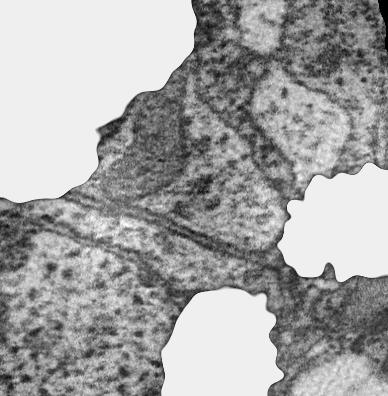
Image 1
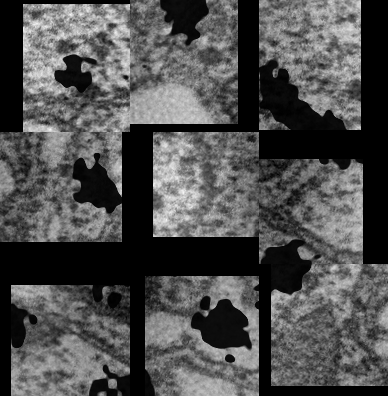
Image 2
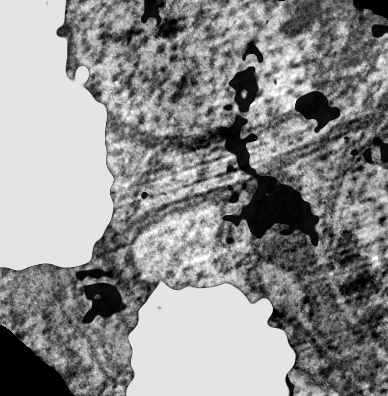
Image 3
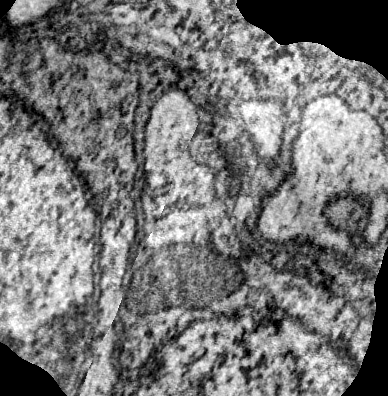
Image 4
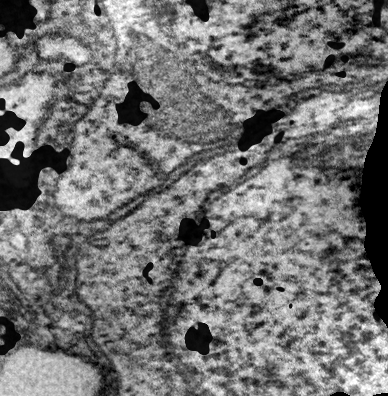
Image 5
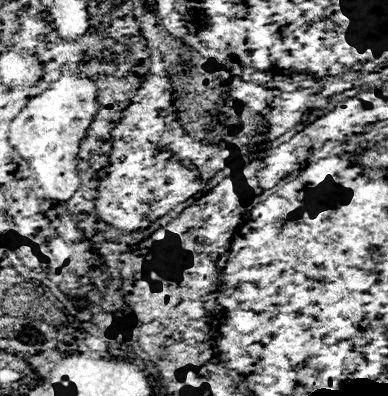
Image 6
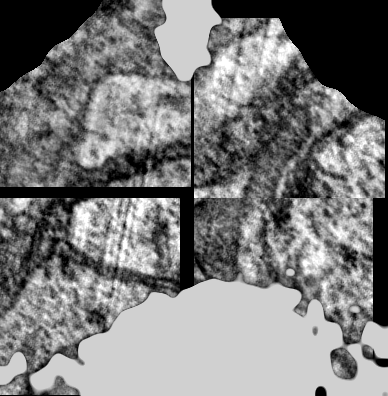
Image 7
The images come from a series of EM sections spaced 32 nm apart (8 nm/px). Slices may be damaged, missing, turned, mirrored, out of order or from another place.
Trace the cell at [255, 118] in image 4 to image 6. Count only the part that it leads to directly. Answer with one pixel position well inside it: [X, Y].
[46, 133]

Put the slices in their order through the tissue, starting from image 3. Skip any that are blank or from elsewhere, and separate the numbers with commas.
3, 7, 1, 6, 5, 2, 4

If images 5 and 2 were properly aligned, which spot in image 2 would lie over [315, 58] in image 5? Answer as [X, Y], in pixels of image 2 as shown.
[37, 85]

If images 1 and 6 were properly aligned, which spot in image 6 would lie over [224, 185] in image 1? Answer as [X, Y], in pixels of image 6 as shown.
[148, 160]

